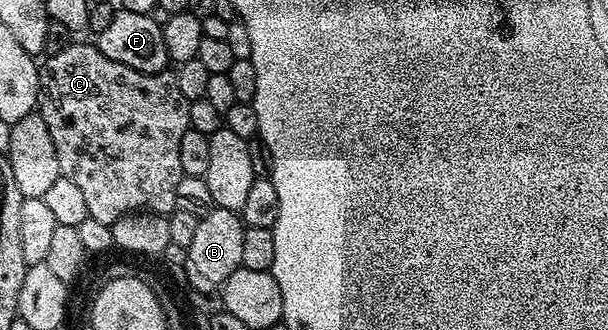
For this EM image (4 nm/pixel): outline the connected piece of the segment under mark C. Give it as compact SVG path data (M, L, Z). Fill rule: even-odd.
M74 41L65 46L63 52L48 55L39 66L39 88L37 89L36 113L43 116L43 124L47 124L47 132L51 132L51 141L55 143L55 156L59 156L61 177L73 181L82 192L83 200L87 204L90 218L99 220L99 224L112 226L115 220L124 214L134 212L148 212L151 214L164 214L168 216L177 209L175 204L175 188L182 178L179 164L179 143L183 140L183 132L189 128L189 103L185 101L183 92L179 92L179 84L175 84L175 76L168 69L158 74L144 74L135 72L135 68L127 68L127 64L119 64L119 60L107 60L103 52L99 52L96 45Z

